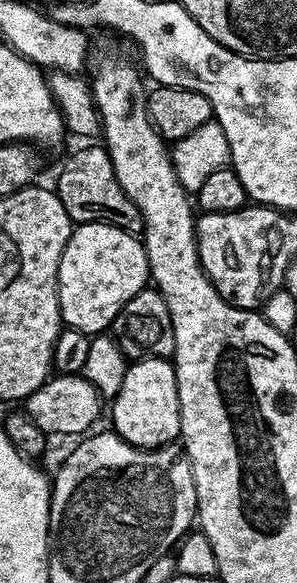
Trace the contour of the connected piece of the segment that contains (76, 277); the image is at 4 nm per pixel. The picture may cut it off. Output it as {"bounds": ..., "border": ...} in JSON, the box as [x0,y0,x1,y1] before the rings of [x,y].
{"bounds":[57,223,150,337],"border":[[[83,223],[74,226],[73,236],[63,249],[63,257],[57,270],[57,296],[61,306],[61,322],[66,328],[83,331],[90,337],[104,332],[114,326],[123,305],[127,305],[127,301],[131,301],[131,297],[135,297],[140,291],[146,290],[150,279],[145,244],[138,236],[110,223]]]}

